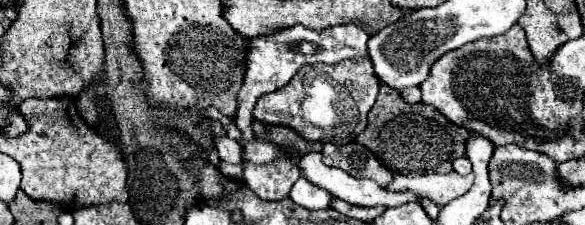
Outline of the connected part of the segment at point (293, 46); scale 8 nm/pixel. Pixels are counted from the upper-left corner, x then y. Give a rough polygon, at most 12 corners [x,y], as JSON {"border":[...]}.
{"border":[[302,25],[252,39],[238,93],[240,145],[252,107],[304,65],[368,57],[356,25]]}

